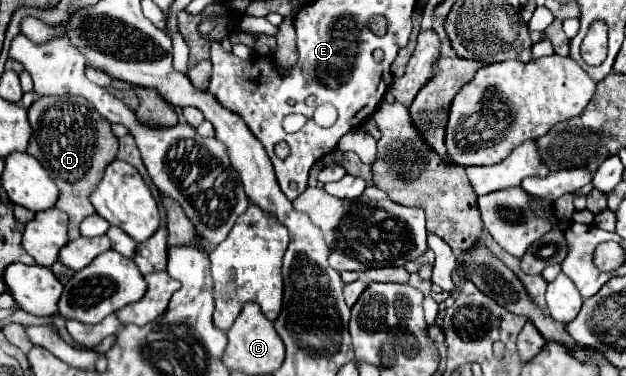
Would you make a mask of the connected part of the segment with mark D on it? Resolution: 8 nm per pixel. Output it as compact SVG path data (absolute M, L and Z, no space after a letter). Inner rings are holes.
M71 96L37 98L29 108L29 122L33 136L27 154L35 156L57 184L61 194L55 208L69 216L69 238L77 240L81 236L81 220L95 212L89 194L95 184L99 184L107 164L111 164L117 156L117 138L111 130L111 122L107 122L85 98Z

